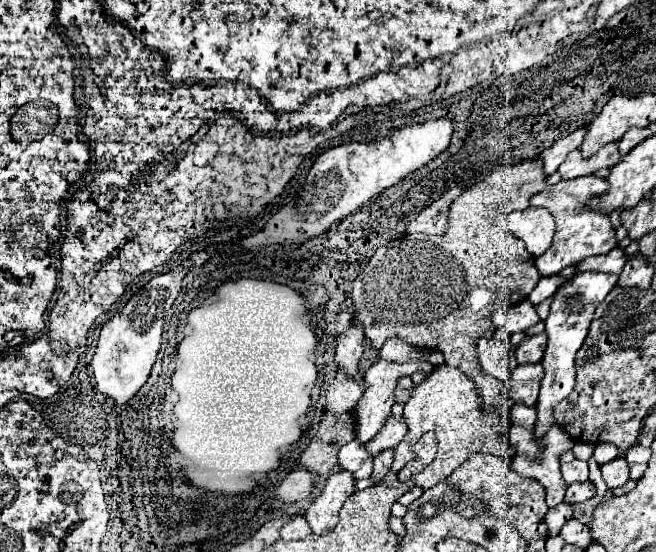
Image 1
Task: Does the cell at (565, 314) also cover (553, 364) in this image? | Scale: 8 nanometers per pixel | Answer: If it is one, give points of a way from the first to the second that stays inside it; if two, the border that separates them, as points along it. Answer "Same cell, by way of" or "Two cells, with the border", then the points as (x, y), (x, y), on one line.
Same cell, by way of (551, 326), (551, 349), (551, 362)

